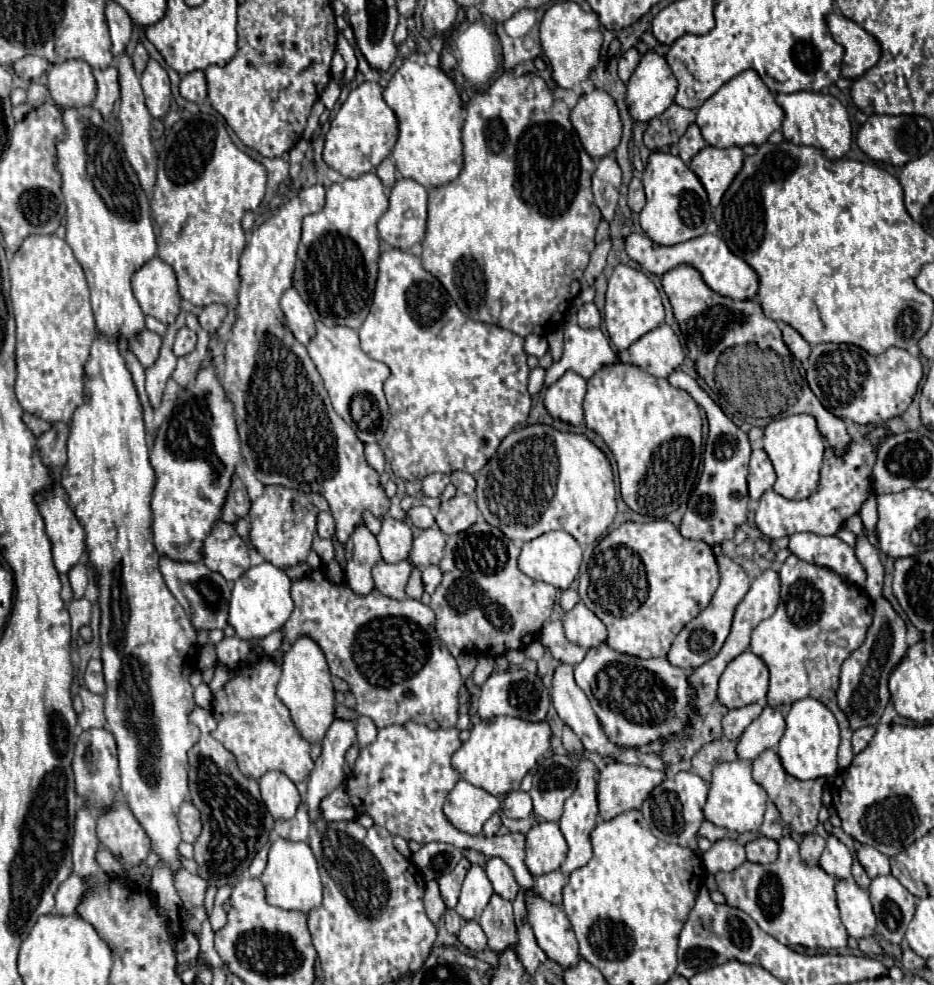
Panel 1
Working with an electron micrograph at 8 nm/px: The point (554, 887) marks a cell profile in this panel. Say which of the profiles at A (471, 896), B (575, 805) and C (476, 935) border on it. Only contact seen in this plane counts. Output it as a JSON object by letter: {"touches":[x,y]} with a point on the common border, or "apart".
{"A":"apart","B":{"touches":[563,873]},"C":"apart"}

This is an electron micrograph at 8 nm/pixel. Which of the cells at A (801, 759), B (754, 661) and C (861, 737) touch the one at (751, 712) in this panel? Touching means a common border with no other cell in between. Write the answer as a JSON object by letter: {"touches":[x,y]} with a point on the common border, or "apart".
{"A":"apart","B":{"touches":[746,705]},"C":"apart"}

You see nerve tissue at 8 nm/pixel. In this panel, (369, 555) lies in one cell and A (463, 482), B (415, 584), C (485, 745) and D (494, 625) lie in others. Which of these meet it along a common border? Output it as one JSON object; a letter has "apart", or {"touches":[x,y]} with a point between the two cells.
{"A":"apart","B":"apart","C":"apart","D":"apart"}

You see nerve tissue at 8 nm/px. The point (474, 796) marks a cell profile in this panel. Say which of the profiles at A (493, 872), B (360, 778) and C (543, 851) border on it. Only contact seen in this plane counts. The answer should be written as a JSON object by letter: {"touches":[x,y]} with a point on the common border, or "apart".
{"A":"apart","B":{"touches":[450,820]},"C":"apart"}

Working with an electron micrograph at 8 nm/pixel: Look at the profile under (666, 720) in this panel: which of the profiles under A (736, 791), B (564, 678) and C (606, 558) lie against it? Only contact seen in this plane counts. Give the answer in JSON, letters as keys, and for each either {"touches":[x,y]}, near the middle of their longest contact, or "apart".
{"A":"apart","B":{"touches":[598,717]},"C":{"touches":[632,655]}}

